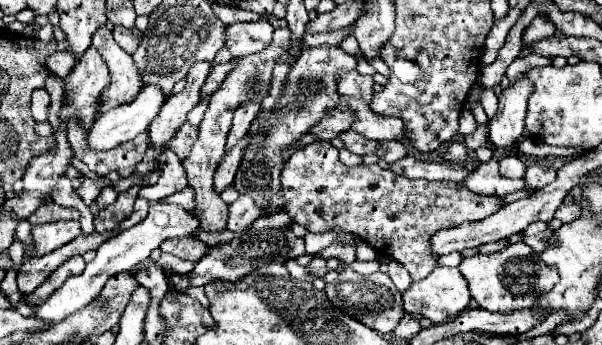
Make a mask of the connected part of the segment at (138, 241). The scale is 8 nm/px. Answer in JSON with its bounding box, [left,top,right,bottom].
[36,204,198,326]

